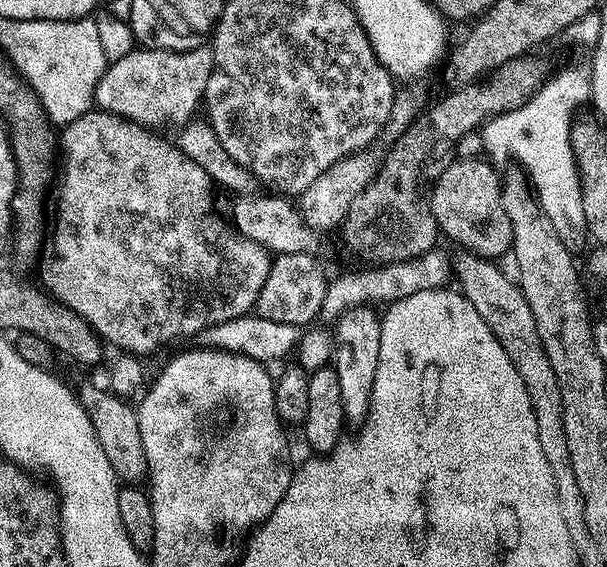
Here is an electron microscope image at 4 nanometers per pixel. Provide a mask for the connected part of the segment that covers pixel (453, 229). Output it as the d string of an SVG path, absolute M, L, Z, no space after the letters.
M455 158L439 175L429 192L431 213L444 237L463 243L466 249L488 258L500 258L511 252L511 223L501 206L501 176L495 173L496 165L483 158Z

